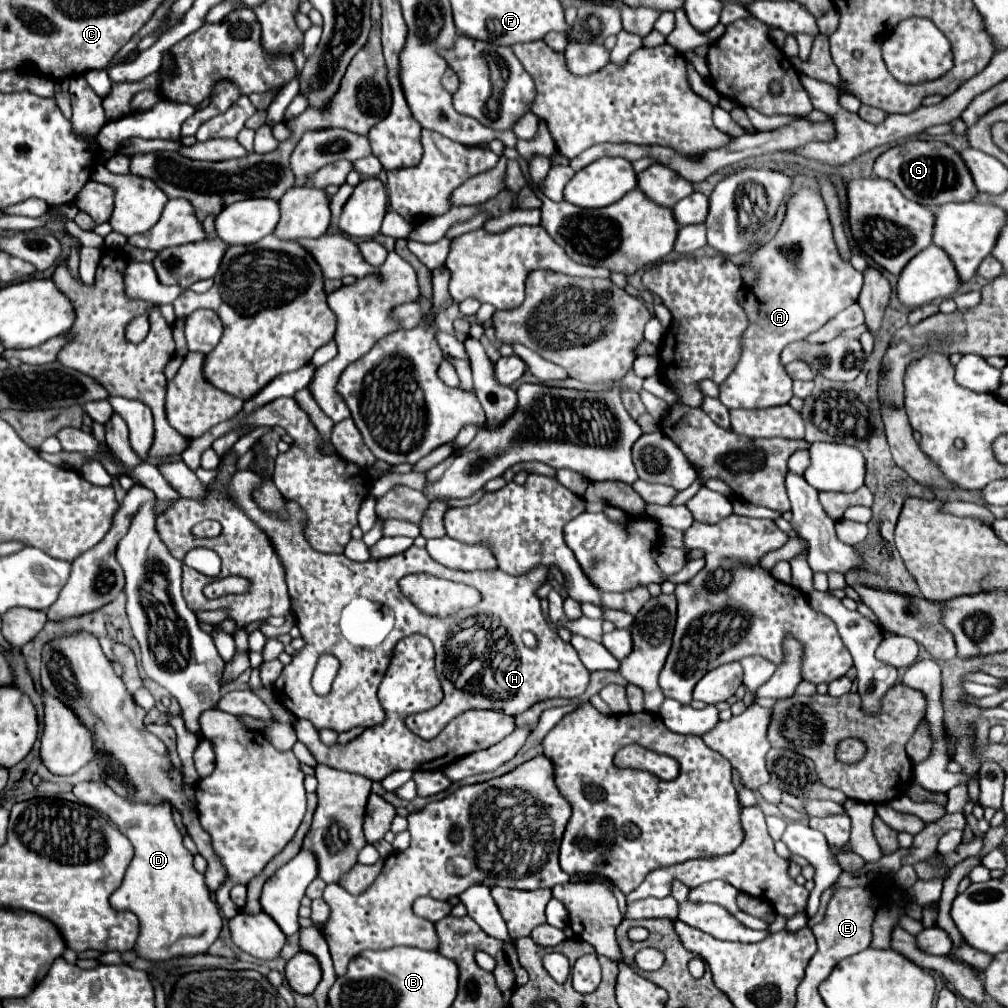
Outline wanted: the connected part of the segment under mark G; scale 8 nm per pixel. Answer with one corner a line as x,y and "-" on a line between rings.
908,140
900,146
894,146
880,154
874,162
874,174
878,178
886,178
896,184
896,188
908,198
922,206
938,206
946,202
966,202
972,200
976,186
962,164
962,158
956,150
946,146
944,142
926,142
926,140

